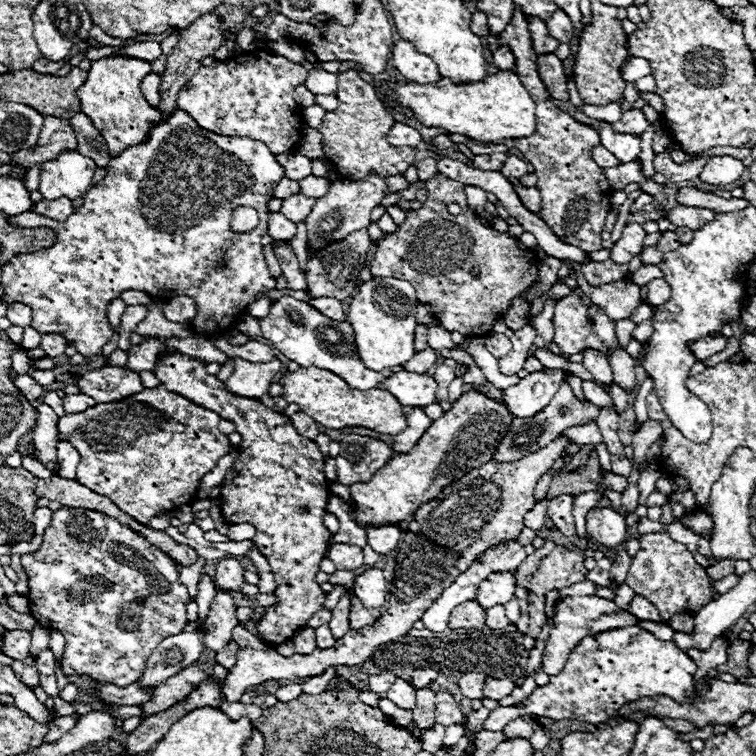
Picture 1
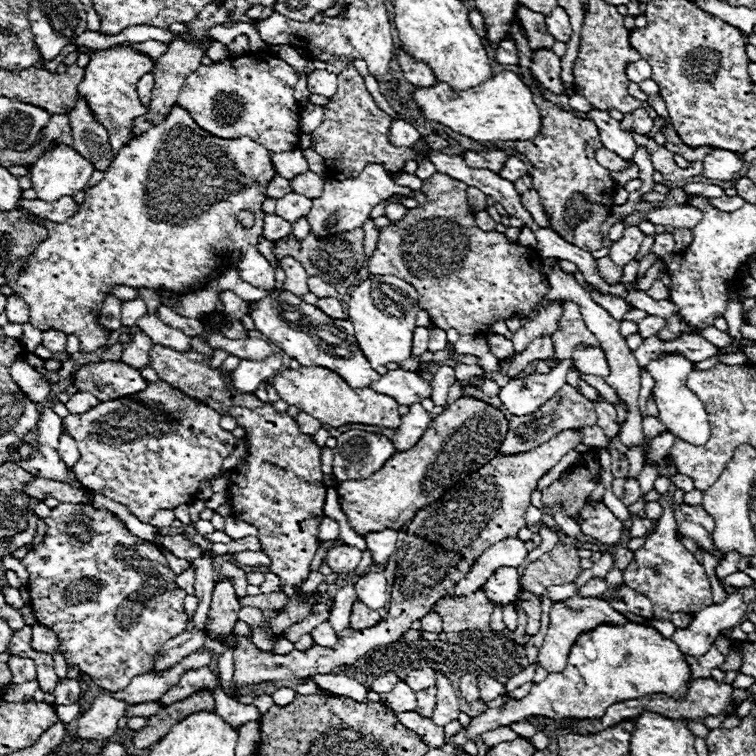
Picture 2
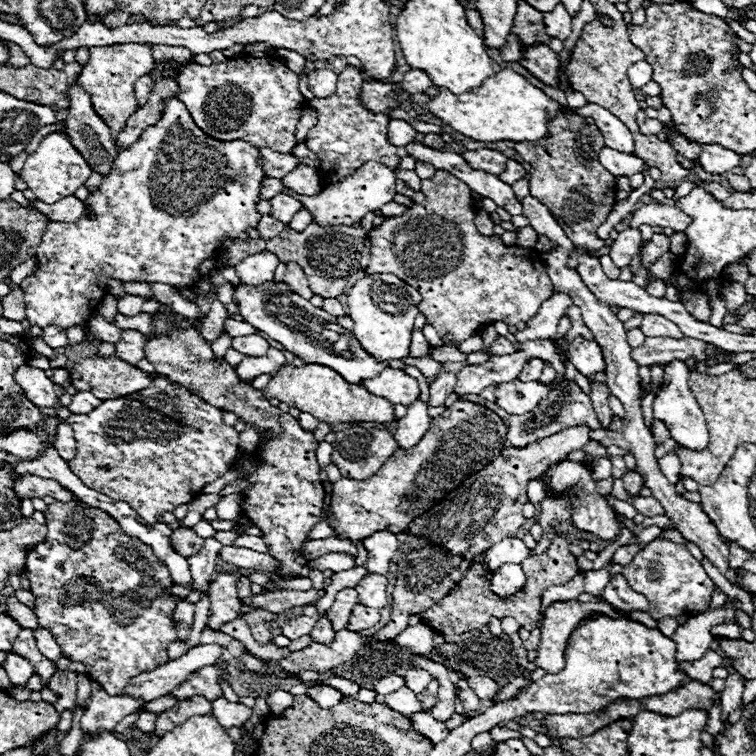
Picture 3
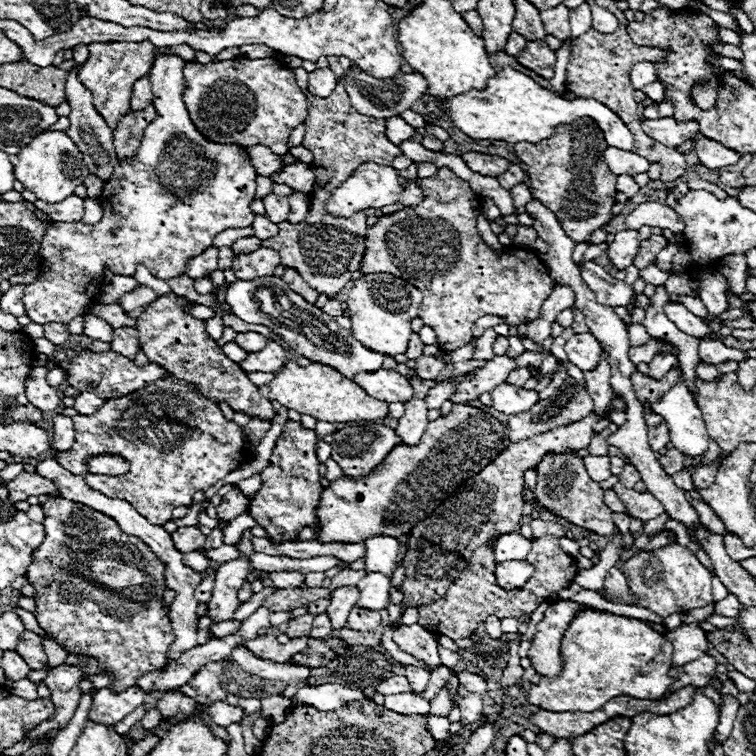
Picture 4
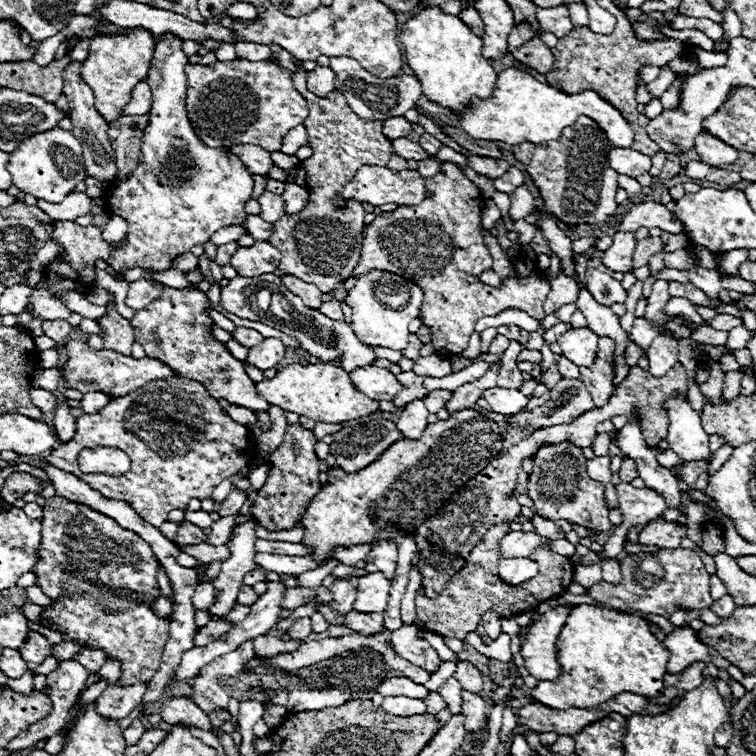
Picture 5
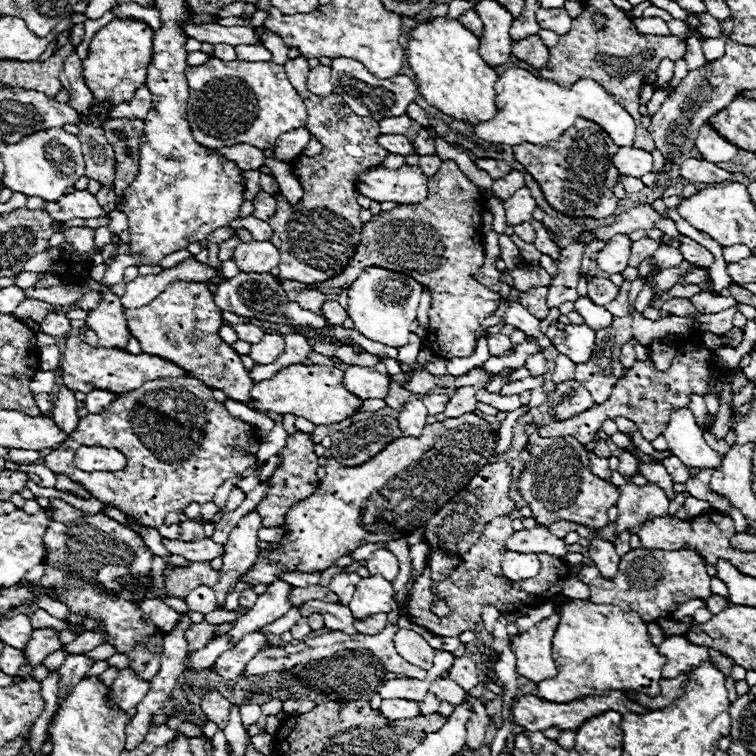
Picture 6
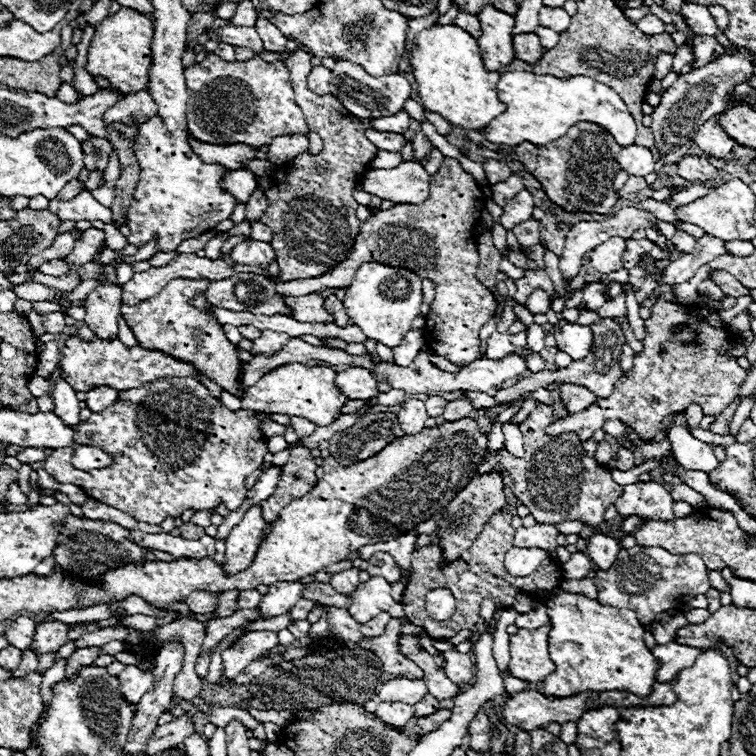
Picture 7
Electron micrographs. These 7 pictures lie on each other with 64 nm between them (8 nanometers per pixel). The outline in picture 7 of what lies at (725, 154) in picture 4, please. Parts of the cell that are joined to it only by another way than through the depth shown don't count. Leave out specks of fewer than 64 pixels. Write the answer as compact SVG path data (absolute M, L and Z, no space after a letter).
M716 116L706 120L698 128L694 142L704 154L710 154L710 156L716 156L716 158L728 158L734 152L734 146L736 146L736 142L728 134L724 134L724 130L718 126Z

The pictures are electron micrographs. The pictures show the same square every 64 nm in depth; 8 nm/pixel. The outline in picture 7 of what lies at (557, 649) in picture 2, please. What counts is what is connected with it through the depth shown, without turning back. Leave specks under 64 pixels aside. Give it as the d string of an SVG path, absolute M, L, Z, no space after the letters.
M550 624L536 630L520 628L510 636L510 672L512 676L528 682L542 682L554 672L554 662L548 654Z

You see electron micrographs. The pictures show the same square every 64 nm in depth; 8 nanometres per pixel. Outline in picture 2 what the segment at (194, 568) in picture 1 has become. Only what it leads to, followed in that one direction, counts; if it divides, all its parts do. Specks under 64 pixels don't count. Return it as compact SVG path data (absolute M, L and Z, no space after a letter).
M189 567L176 578L177 586L179 586L179 588L182 588L188 595L194 595L194 582L195 572L192 567Z

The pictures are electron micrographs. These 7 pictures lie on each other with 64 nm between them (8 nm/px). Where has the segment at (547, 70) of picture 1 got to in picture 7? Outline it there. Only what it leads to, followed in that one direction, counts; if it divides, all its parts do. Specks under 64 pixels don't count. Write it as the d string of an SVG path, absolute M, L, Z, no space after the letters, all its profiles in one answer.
M518 34L514 36L514 54L522 62L536 64L544 56L544 48L536 34Z

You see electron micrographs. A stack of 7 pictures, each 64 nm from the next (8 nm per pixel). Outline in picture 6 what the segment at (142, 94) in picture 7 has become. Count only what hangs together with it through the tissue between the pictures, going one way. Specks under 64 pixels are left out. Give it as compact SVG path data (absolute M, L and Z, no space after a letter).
M144 84L134 92L134 98L130 102L112 108L110 118L146 118L150 110L152 110L152 94Z

